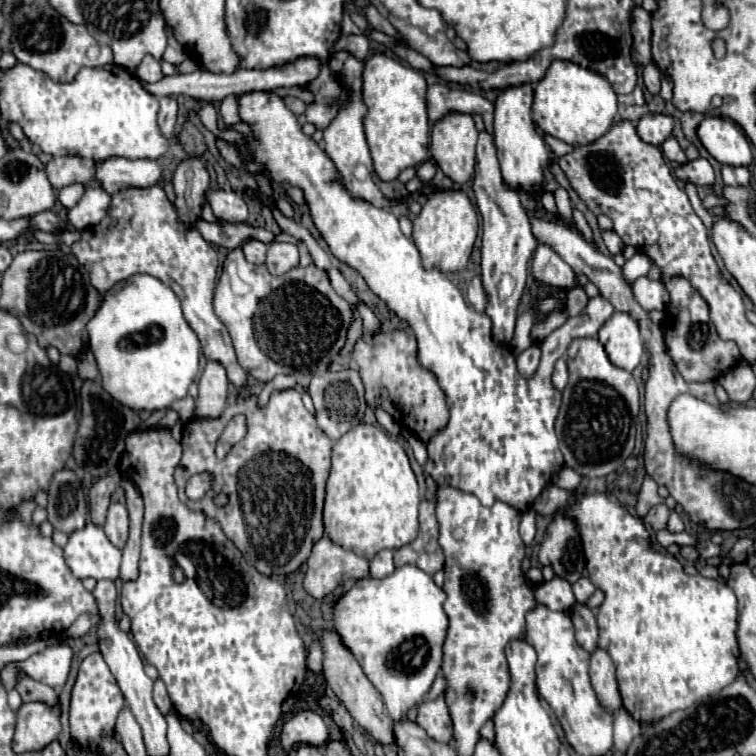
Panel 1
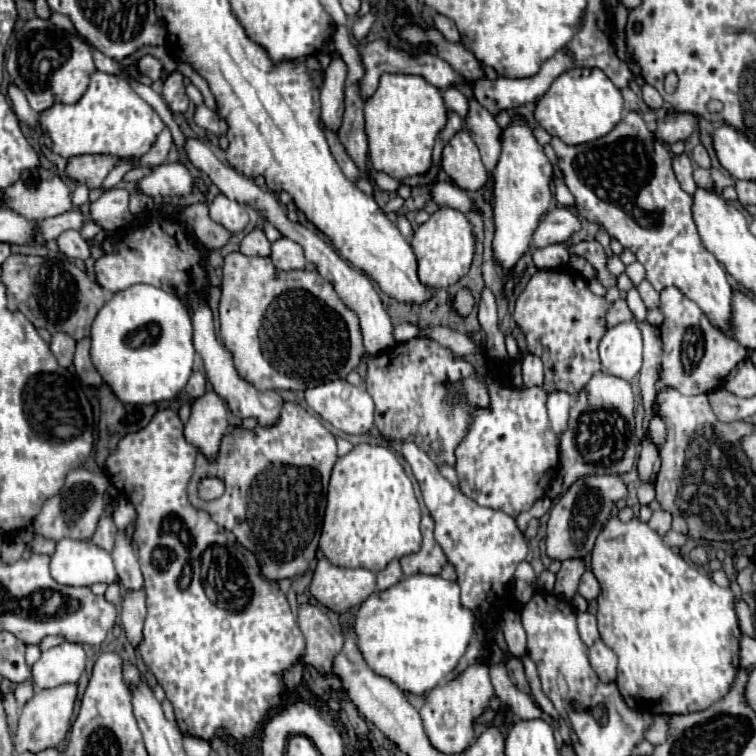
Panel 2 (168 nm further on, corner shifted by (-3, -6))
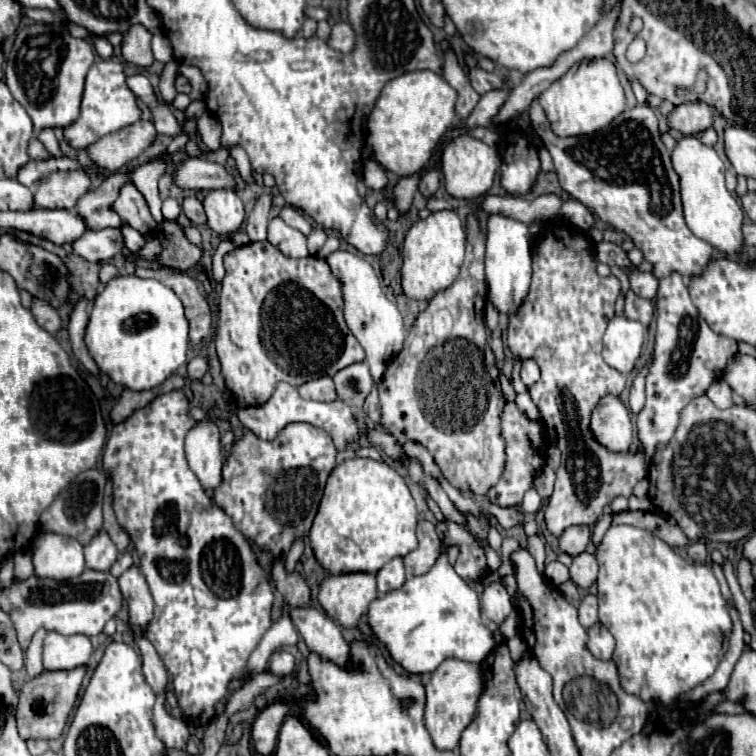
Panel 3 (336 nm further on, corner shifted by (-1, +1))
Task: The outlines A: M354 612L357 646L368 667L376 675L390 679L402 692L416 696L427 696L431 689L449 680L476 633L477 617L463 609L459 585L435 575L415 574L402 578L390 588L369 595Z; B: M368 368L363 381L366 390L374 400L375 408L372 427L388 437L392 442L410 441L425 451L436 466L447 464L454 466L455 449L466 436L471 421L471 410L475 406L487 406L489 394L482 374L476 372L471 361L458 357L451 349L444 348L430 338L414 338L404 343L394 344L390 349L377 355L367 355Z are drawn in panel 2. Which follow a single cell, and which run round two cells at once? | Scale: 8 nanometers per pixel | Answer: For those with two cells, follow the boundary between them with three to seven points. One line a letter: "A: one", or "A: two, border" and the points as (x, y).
A: one
B: one

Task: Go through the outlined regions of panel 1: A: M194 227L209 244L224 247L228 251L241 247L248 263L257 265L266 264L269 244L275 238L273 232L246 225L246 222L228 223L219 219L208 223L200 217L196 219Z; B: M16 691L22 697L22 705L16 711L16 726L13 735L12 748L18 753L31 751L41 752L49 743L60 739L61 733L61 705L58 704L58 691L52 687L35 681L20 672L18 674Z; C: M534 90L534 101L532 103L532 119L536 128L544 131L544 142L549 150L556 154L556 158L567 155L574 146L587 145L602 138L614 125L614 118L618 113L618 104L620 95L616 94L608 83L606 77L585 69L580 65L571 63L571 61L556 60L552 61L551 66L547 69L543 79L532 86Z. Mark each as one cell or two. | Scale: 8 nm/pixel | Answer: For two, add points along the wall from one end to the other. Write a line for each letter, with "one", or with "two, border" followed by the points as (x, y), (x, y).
A: two, border (268, 244), (256, 238), (248, 238), (241, 246)
B: two, border (22, 702), (41, 701), (48, 704), (57, 704)
C: two, border (544, 134), (551, 134), (573, 146)

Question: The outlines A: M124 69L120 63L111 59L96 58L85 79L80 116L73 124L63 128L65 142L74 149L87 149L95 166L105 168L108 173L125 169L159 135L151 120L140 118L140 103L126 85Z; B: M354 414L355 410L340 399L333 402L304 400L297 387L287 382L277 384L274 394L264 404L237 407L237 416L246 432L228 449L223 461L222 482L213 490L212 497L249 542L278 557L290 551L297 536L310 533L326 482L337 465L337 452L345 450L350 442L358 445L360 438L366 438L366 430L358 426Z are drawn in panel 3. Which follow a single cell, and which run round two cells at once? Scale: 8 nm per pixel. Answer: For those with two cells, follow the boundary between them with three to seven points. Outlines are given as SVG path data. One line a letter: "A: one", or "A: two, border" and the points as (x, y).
A: two, border (140, 119), (115, 131), (111, 131), (86, 148)
B: two, border (246, 430), (261, 439), (270, 440), (290, 423), (304, 422), (322, 429), (337, 451)

